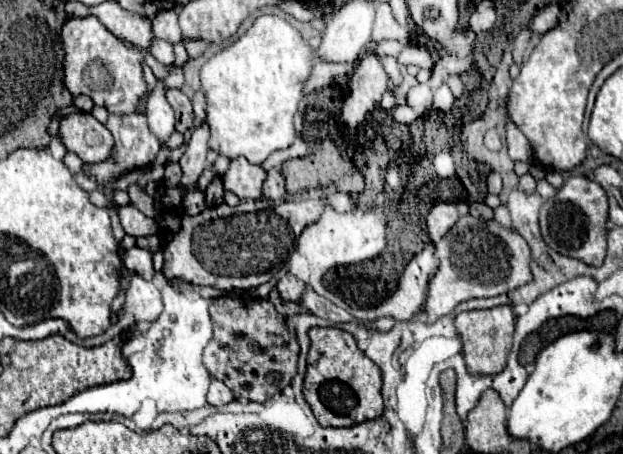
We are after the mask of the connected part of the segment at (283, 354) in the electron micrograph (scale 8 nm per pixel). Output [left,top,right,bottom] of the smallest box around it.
[204,295,298,403]

